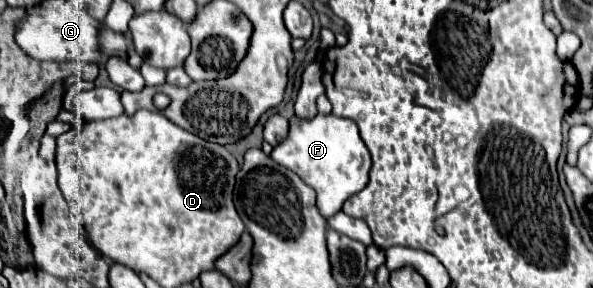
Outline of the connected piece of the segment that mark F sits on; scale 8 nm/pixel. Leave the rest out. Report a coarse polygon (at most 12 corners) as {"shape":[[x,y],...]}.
{"shape":[[293,115],[271,159],[315,189],[323,219],[369,183],[351,119]]}

